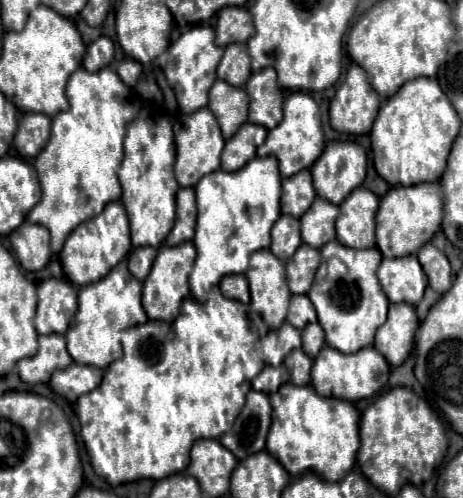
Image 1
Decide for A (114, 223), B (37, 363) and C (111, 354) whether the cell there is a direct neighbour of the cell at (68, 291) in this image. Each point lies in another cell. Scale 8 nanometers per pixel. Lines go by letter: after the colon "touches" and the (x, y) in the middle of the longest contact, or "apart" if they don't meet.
A: touches (71, 282)
B: touches (52, 333)
C: touches (75, 312)

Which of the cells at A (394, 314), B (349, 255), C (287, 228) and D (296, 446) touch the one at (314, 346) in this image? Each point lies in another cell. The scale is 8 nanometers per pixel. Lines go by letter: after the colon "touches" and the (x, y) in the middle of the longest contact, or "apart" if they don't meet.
A: apart
B: touches (323, 331)
C: apart
D: apart

